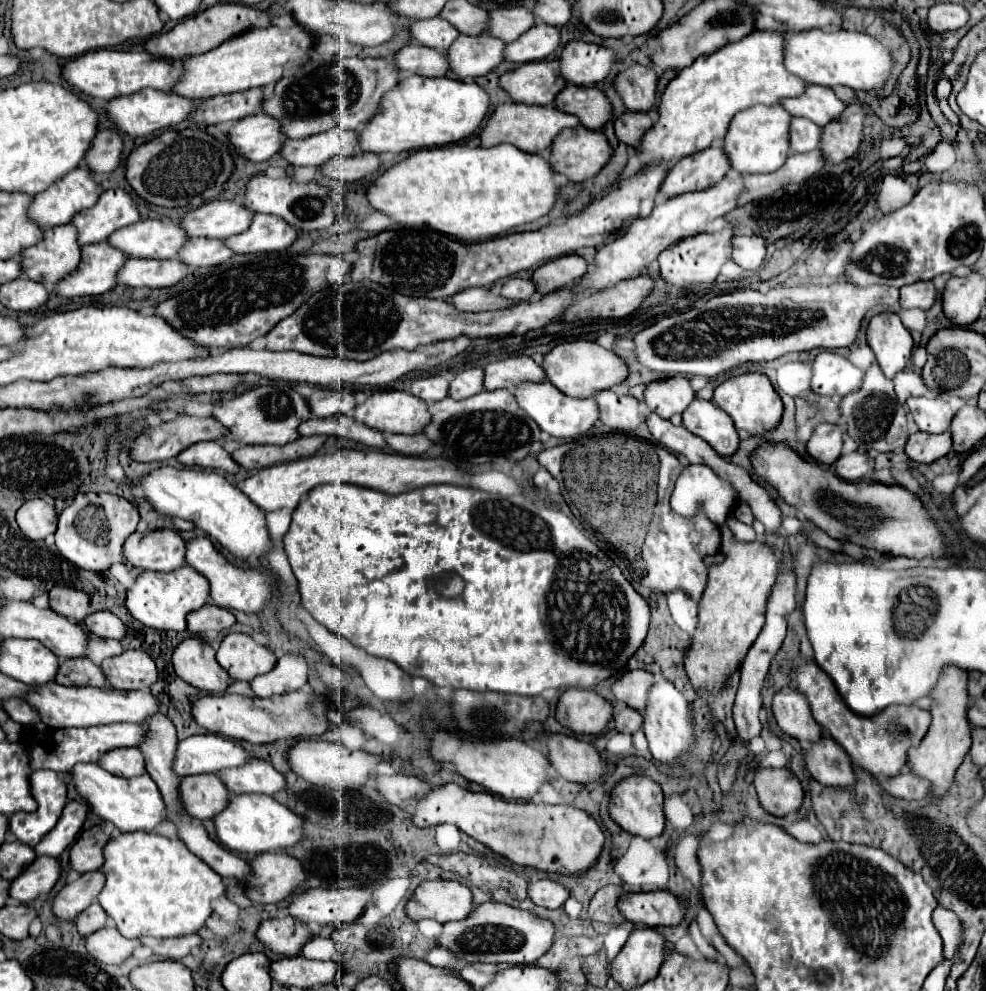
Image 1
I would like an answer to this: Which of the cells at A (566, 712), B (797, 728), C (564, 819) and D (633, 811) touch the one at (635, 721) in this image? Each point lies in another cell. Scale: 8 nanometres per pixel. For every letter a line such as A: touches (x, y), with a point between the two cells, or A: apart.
A: touches (613, 715)
B: apart
C: apart
D: apart

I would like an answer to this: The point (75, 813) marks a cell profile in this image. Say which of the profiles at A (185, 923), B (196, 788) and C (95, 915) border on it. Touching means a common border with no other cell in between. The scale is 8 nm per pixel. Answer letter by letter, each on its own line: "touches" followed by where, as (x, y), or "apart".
A: apart
B: apart
C: apart

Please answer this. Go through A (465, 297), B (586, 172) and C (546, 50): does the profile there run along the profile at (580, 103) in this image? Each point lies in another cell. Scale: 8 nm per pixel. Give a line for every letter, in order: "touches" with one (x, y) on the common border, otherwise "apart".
A: apart
B: touches (590, 129)
C: apart

